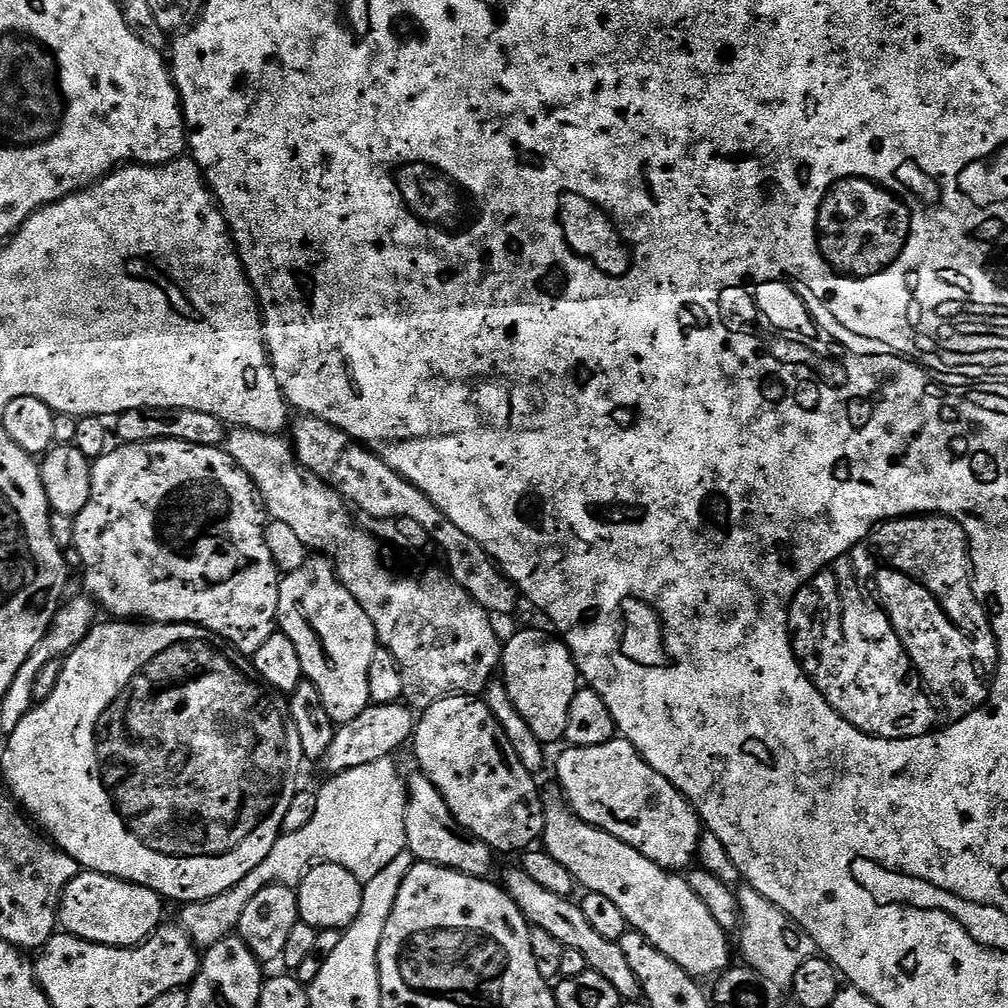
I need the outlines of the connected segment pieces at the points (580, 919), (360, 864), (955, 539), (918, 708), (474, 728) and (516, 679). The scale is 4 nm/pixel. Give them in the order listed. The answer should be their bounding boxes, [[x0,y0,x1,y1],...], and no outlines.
[[502,866,641,1001],[178,758,408,950],[871,514,991,635],[789,546,952,740],[414,694,544,853],[502,628,582,746]]

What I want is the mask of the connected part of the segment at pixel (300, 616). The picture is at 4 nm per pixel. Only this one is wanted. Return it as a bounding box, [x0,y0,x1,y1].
[276,554,378,725]

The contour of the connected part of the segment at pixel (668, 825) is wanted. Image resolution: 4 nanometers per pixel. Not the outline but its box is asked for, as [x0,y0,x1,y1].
[556,738,702,874]

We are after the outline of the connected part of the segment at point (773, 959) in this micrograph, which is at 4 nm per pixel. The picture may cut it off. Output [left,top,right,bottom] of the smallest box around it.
[738,886,817,986]

